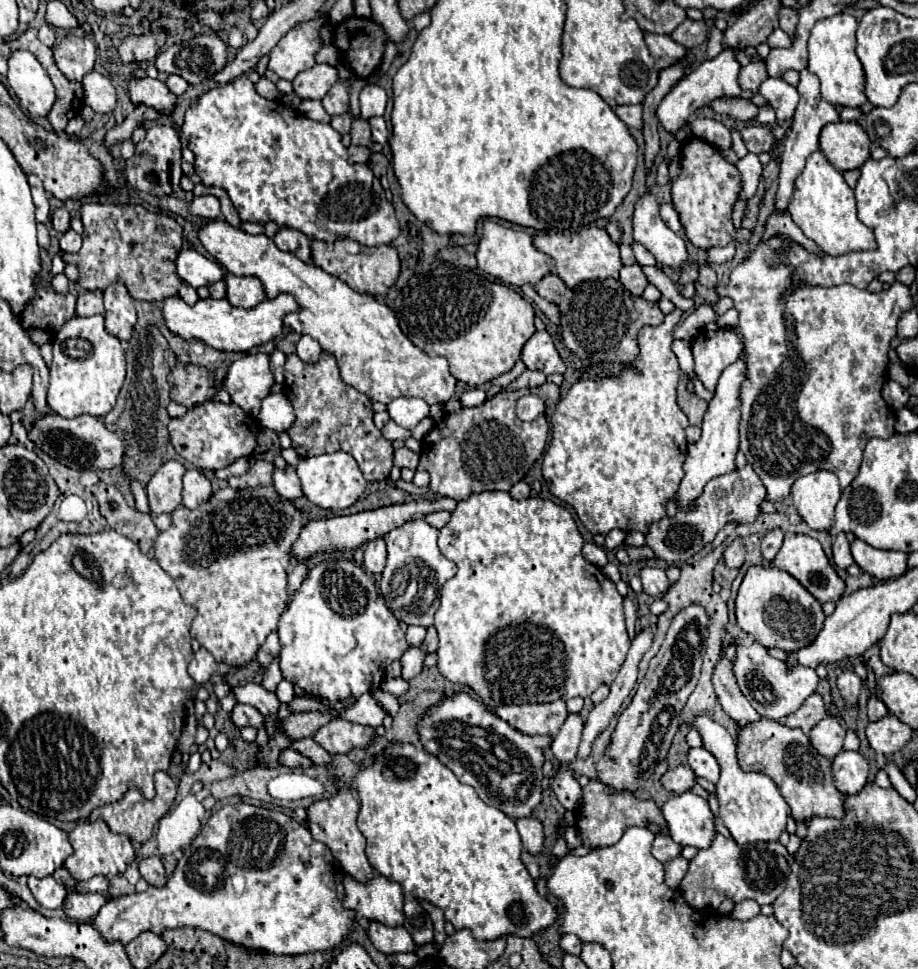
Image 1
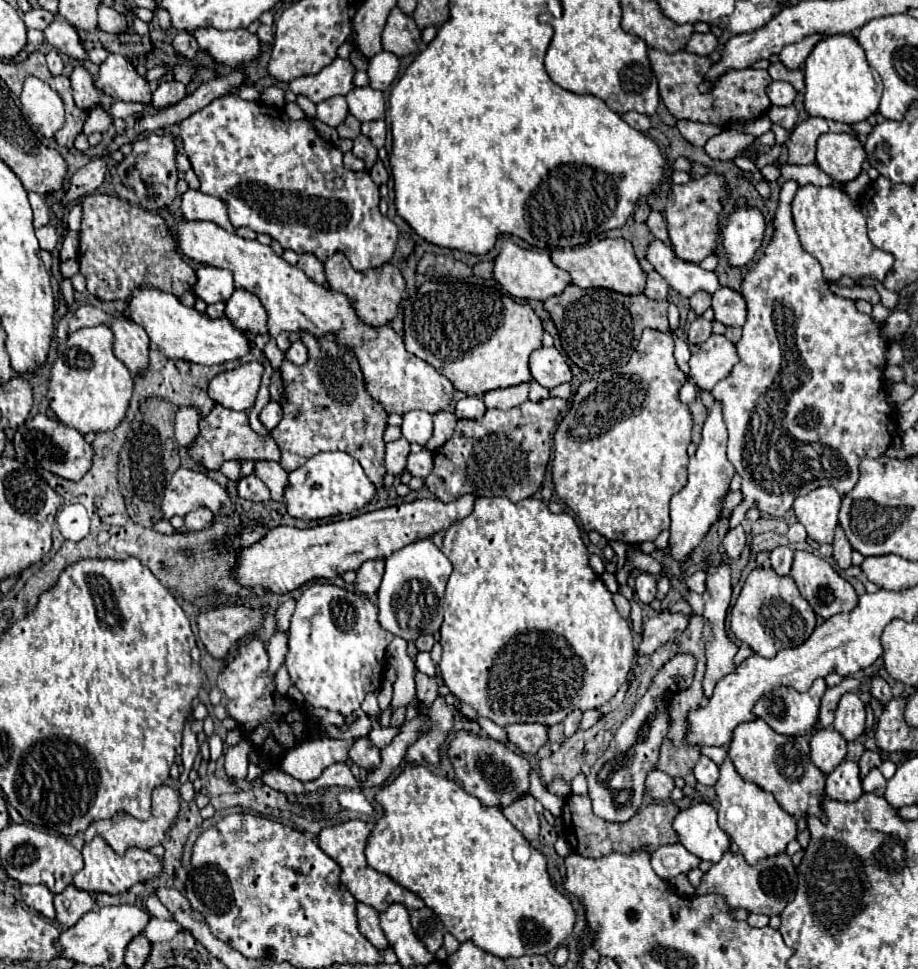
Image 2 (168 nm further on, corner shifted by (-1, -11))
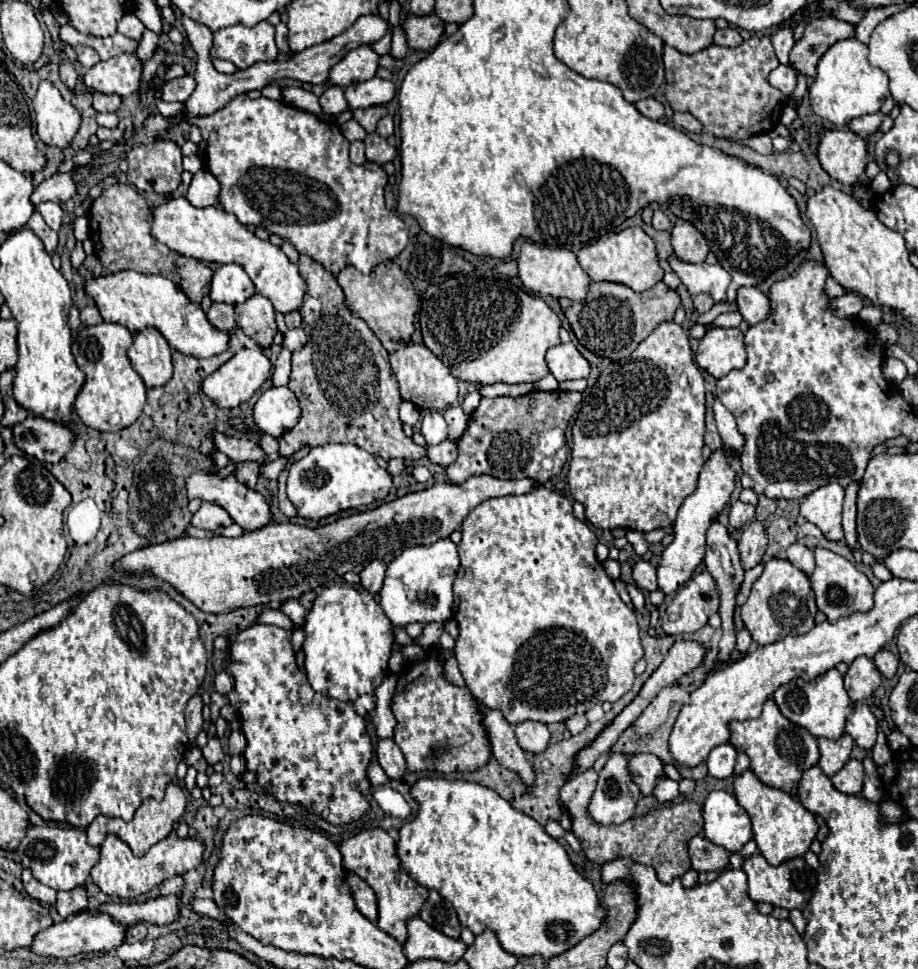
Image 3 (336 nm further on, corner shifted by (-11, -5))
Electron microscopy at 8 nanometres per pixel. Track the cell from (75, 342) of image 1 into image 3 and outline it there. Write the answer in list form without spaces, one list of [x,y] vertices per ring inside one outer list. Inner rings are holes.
[[[99,323],[81,327],[73,337],[73,355],[77,367],[87,375],[83,389],[77,395],[75,411],[87,427],[99,431],[121,431],[137,421],[145,405],[145,383],[131,367],[127,349],[133,337],[127,327],[119,323]]]

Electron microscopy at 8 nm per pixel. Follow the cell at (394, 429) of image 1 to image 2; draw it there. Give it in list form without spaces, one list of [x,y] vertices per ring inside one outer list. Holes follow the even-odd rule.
[[[401,437],[385,445],[385,467],[391,475],[401,475],[405,469],[405,461],[409,455],[409,443]]]

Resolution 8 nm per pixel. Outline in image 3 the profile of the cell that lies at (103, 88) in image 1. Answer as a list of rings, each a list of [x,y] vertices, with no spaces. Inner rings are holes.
[[[183,75],[179,79],[167,81],[163,85],[163,99],[165,101],[187,101],[187,97],[193,93],[195,89],[195,79],[191,75]]]

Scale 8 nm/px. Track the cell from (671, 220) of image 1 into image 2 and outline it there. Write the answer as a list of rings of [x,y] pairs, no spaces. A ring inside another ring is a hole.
[[[653,211],[653,213],[649,215],[649,219],[647,219],[647,225],[649,225],[651,233],[653,233],[657,239],[661,239],[663,243],[669,243],[667,221],[665,221],[665,217],[663,217],[659,211]]]

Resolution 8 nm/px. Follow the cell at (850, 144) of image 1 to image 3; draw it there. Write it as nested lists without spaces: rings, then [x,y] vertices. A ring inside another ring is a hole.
[[[833,129],[821,137],[817,157],[831,179],[853,187],[867,165],[867,143],[849,129]]]

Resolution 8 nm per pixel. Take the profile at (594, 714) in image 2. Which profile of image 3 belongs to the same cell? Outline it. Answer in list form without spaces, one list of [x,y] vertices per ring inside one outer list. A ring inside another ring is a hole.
[[[575,715],[575,717],[569,717],[569,719],[565,721],[565,727],[571,731],[571,735],[575,735],[575,733],[581,733],[581,731],[585,729],[585,725],[587,725],[587,719],[585,719],[585,715]]]

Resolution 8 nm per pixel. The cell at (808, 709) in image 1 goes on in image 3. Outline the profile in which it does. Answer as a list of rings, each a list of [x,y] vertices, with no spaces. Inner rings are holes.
[[[857,657],[845,673],[845,689],[853,703],[861,703],[873,695],[873,691],[881,685],[881,679],[883,675],[875,667],[873,659]]]

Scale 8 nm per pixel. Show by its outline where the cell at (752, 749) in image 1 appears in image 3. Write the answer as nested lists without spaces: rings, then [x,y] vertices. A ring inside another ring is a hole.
[[[771,697],[763,703],[763,711],[757,719],[731,721],[729,733],[731,733],[729,743],[733,743],[733,747],[737,751],[749,753],[747,757],[751,759],[751,771],[765,785],[783,789],[791,795],[795,795],[795,787],[797,787],[801,773],[819,761],[817,739],[807,729],[803,729],[803,727],[791,723],[787,717],[783,717]]]

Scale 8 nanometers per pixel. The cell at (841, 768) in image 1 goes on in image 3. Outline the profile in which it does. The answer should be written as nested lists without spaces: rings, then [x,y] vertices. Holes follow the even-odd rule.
[[[849,759],[845,767],[831,777],[831,783],[835,789],[839,789],[845,795],[857,795],[863,789],[863,765],[857,759]]]

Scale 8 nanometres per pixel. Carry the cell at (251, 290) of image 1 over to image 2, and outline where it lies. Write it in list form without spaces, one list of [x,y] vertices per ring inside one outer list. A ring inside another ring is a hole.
[[[235,289],[225,307],[225,317],[241,331],[261,335],[267,331],[267,313],[259,297],[245,289]]]

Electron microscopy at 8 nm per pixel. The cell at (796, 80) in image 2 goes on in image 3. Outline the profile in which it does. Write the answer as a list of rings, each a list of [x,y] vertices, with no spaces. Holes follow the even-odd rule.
[[[819,17],[813,19],[807,27],[805,33],[799,41],[795,41],[791,53],[789,53],[789,63],[793,69],[801,71],[803,75],[815,77],[815,69],[819,59],[825,55],[825,51],[843,39],[855,37],[855,25],[839,21],[835,17]]]

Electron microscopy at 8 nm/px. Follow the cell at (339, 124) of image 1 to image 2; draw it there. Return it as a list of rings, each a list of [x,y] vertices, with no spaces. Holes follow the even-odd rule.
[[[347,115],[347,119],[337,127],[337,133],[341,139],[355,139],[361,131],[361,123],[353,117],[353,115]]]

